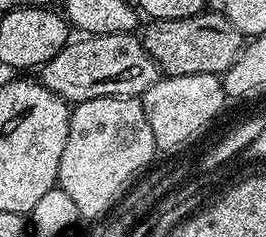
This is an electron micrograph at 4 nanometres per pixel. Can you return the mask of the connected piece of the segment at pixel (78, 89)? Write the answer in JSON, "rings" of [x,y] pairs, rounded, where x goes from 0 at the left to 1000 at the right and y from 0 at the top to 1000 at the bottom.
{"rings":[[[436,139],[432,148],[372,148],[368,156],[308,152],[263,169],[177,270],[147,295],[147,338],[177,384],[222,401],[252,435],[323,426],[327,418],[387,418],[391,409],[508,409],[526,414],[598,338],[590,270],[538,186],[526,152],[500,139]]]}

